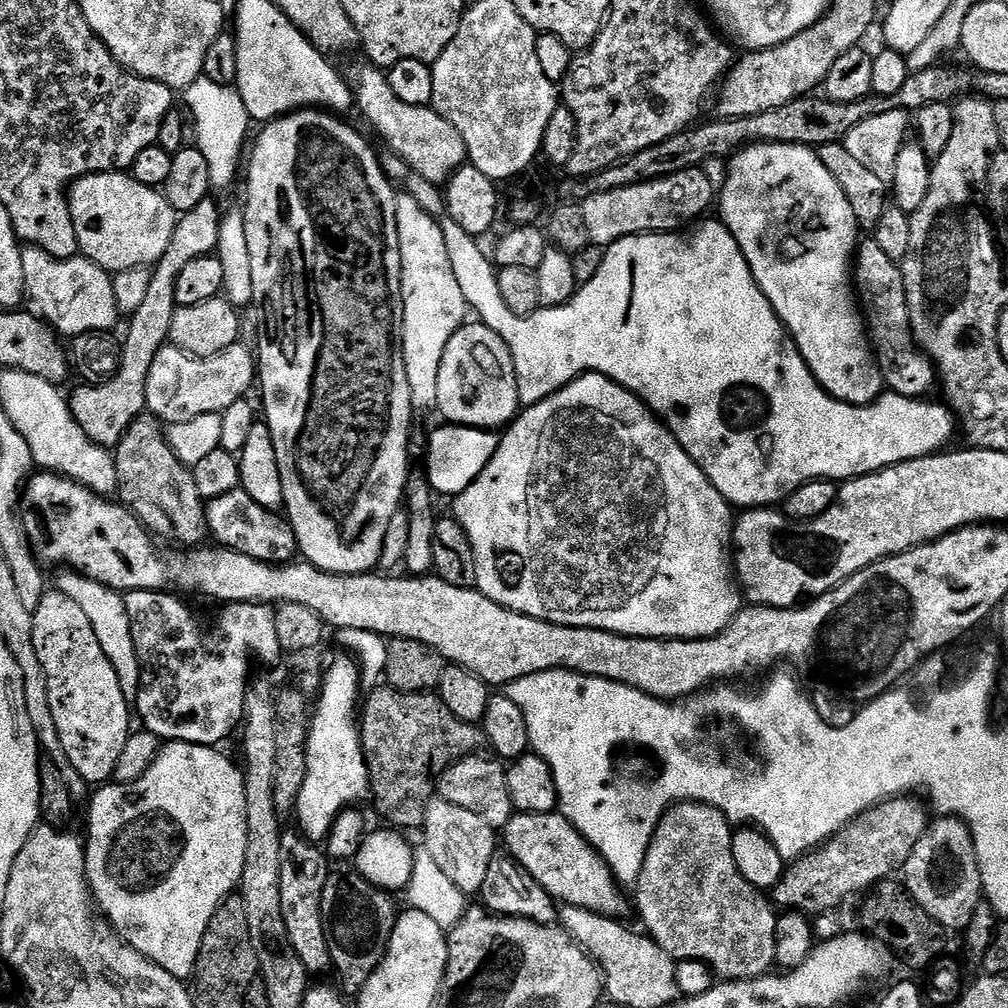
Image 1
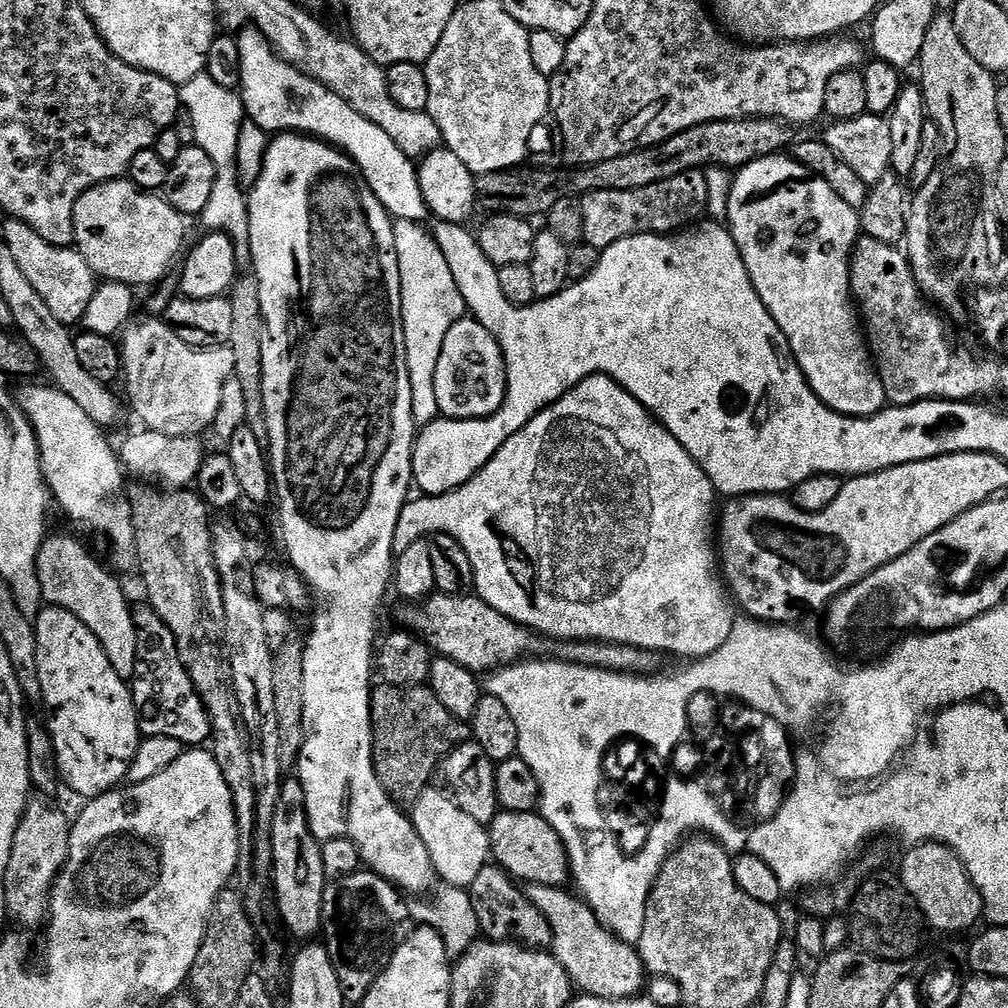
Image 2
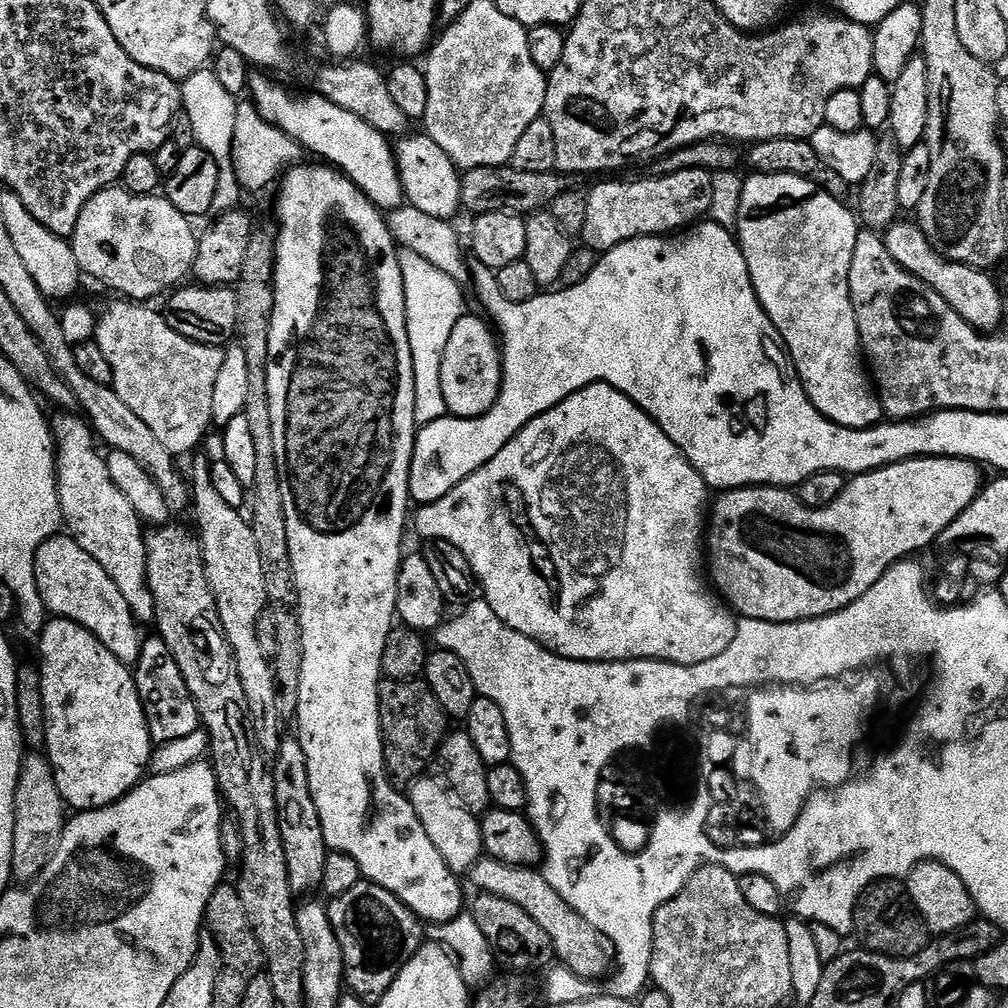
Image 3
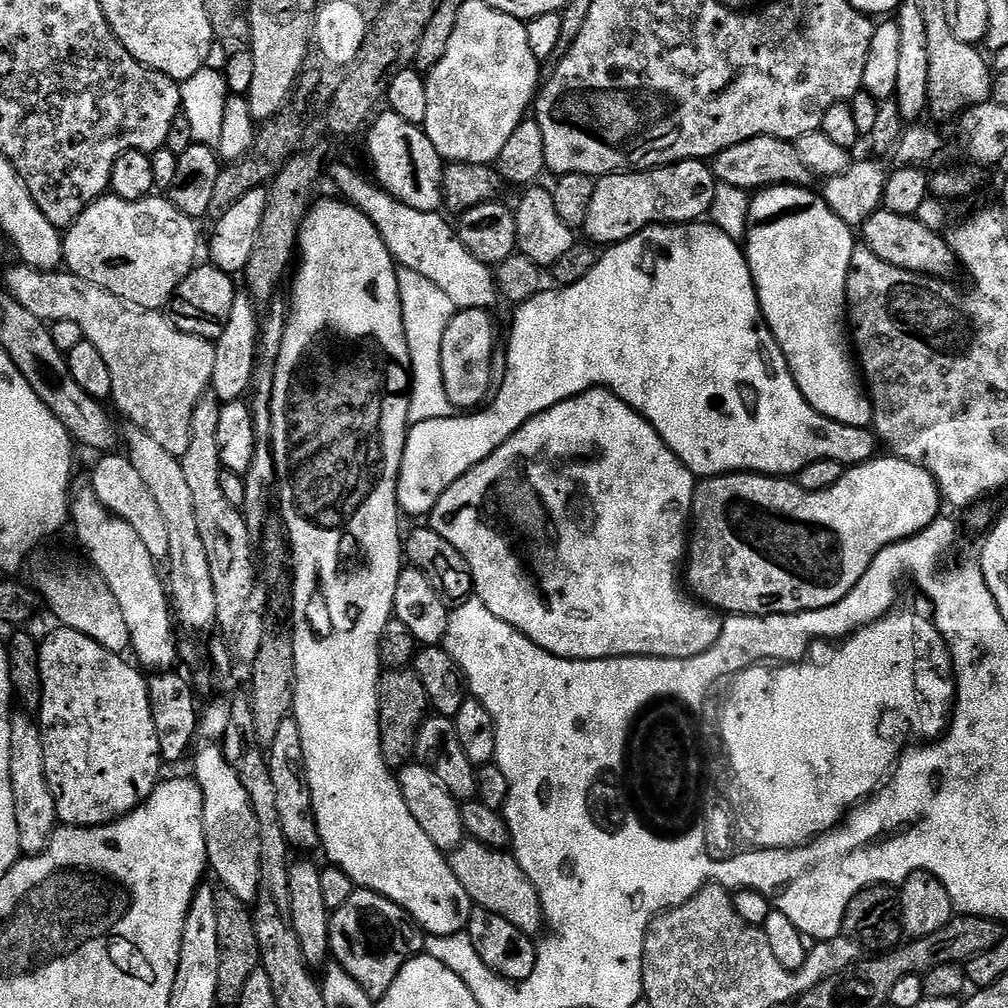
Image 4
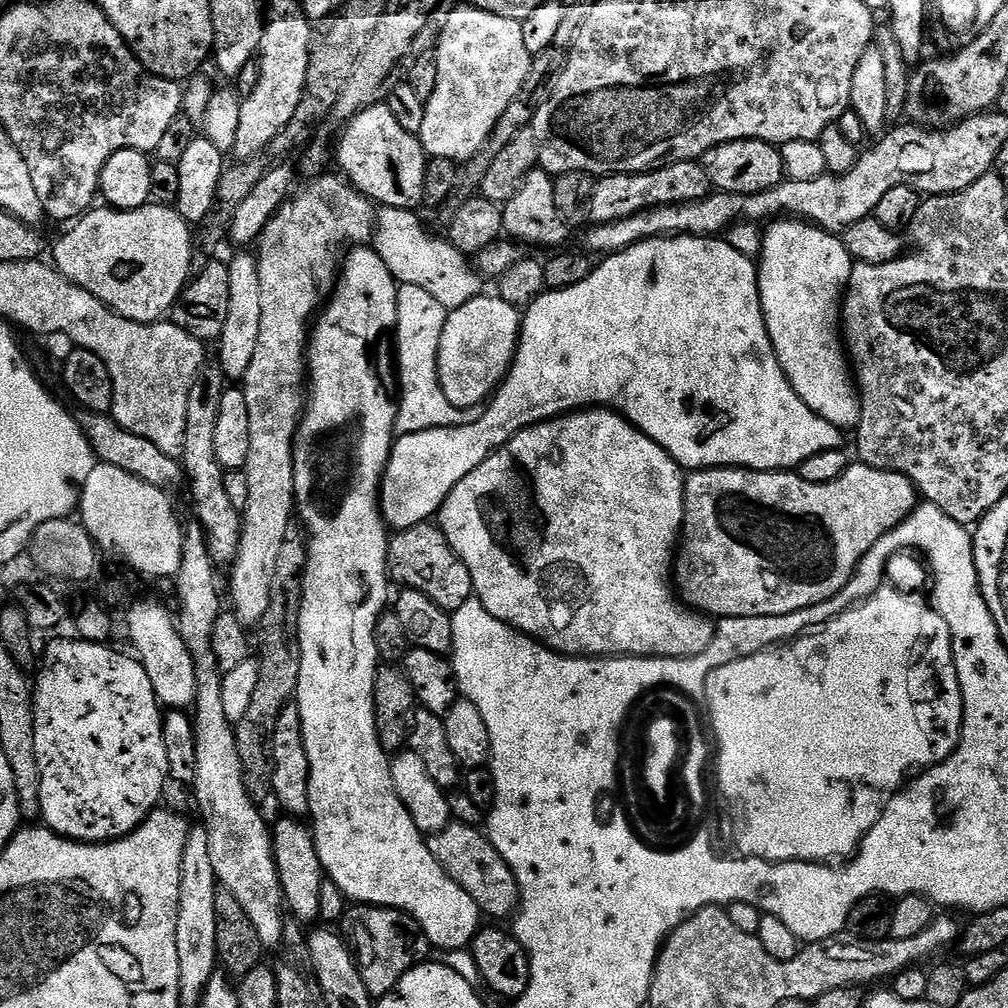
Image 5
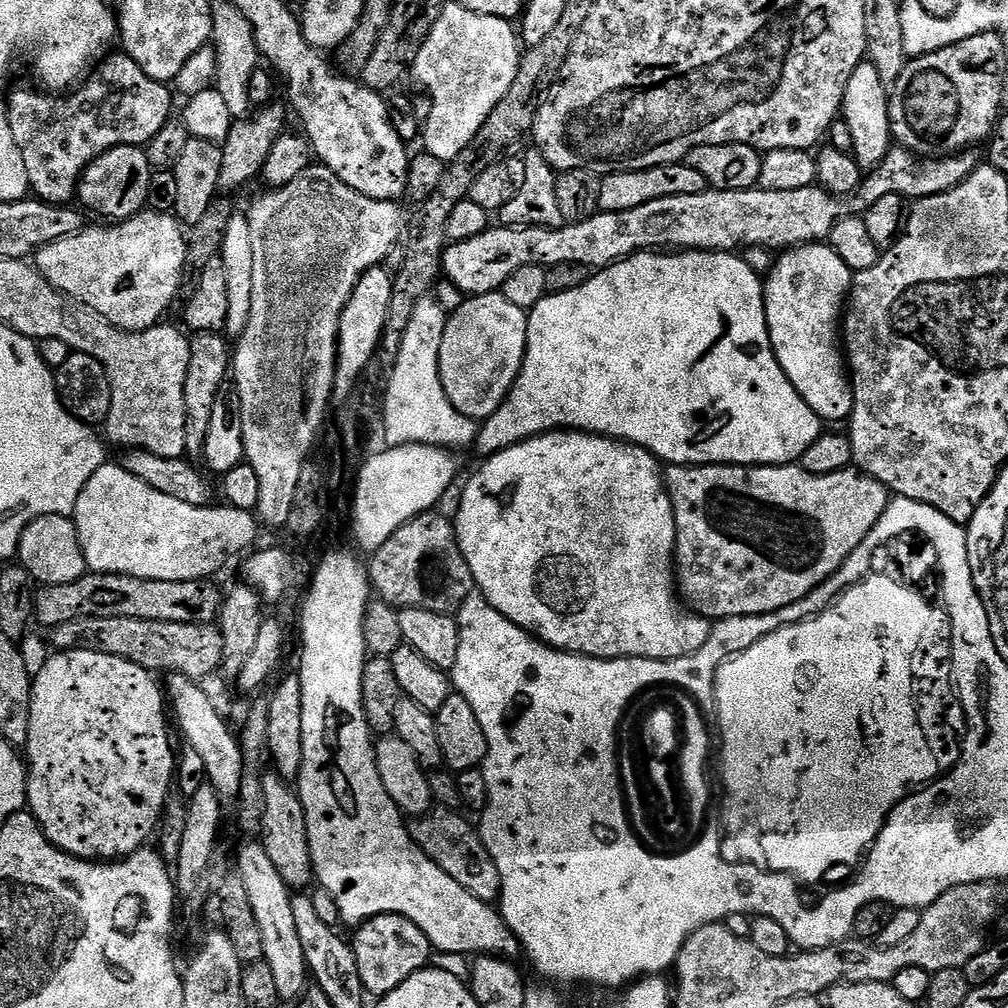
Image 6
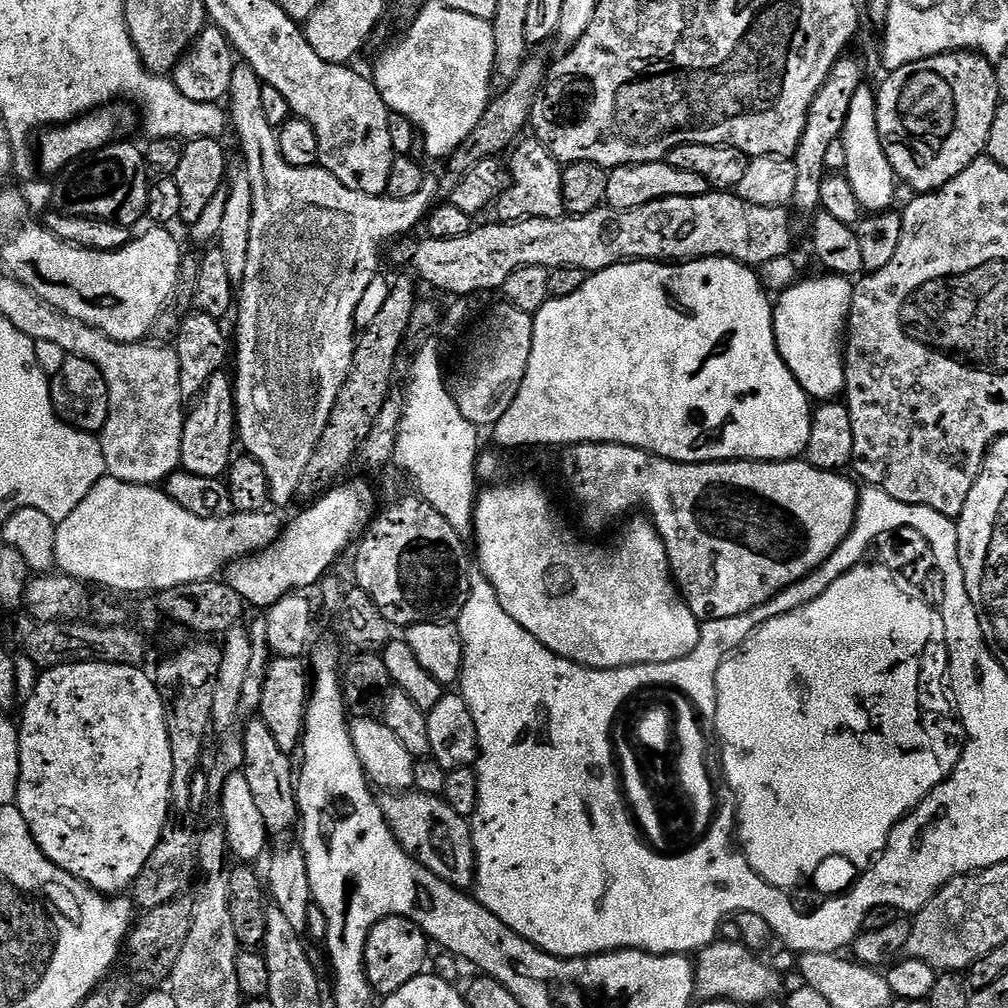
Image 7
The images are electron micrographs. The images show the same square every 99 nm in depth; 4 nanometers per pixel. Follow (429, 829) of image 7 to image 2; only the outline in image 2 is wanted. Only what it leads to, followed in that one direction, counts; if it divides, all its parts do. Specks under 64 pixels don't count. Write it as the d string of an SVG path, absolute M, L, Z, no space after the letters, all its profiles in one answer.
M528 884L526 891L530 902L542 912L546 922L550 922L551 951L558 962L562 962L573 985L581 993L611 1000L630 1000L645 991L646 969L639 951L629 941L620 940L605 928L596 919L592 907L585 904L579 895L573 894L567 887L541 884Z

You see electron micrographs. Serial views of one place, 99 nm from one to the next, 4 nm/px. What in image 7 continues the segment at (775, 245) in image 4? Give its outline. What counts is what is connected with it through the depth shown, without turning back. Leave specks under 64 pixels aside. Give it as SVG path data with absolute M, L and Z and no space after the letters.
M823 275L813 280L797 279L792 287L779 293L772 325L780 357L804 393L816 402L832 402L844 392L846 329L854 284L847 276Z

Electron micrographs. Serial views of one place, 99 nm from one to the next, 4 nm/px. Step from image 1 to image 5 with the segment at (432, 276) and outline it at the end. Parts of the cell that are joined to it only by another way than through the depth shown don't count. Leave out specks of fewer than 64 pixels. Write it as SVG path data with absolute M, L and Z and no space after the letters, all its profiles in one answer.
M400 284L396 290L396 327L394 356L398 361L398 407L396 432L421 432L431 428L457 428L473 424L478 415L474 408L455 408L442 394L436 359L449 311L419 286Z

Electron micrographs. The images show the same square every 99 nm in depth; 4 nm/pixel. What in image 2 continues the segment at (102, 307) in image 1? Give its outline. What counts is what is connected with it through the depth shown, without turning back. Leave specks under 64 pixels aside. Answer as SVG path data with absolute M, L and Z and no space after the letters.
M8 218L5 221L3 241L14 254L18 266L26 274L34 290L42 294L46 306L50 306L58 322L69 326L79 325L84 319L86 310L91 306L93 298L96 297L98 287L98 277L86 262L86 258L75 247L59 248L46 242L46 238L39 236L35 230L20 220Z

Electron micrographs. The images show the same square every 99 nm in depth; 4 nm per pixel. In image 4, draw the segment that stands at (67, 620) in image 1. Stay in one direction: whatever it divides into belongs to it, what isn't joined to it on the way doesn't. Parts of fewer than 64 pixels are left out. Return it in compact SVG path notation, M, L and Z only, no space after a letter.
M53 627L39 646L44 693L38 723L46 754L46 778L54 794L59 823L73 828L112 824L134 811L162 780L162 761L150 710L148 680L135 663L127 664L121 653L106 650L94 642L94 638L73 628Z

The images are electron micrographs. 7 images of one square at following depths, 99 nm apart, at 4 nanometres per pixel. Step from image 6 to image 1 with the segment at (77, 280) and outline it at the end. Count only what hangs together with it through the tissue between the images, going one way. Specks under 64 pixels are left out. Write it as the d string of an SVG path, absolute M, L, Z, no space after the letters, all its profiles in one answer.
M124 170L93 172L82 177L71 185L68 205L74 234L78 234L79 255L109 274L154 266L166 254L178 219L163 191L142 186L142 182Z

